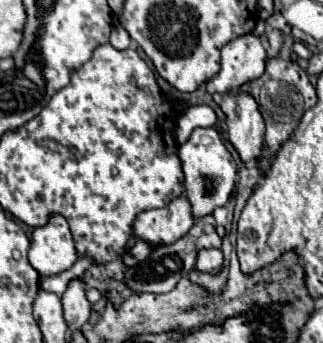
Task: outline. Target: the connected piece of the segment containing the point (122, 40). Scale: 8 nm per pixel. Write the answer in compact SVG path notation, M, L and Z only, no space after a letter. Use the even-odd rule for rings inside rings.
M120 23L114 25L114 29L112 29L112 37L110 37L110 43L112 43L116 49L126 49L126 47L130 45L130 35L128 35L128 31L126 31Z

